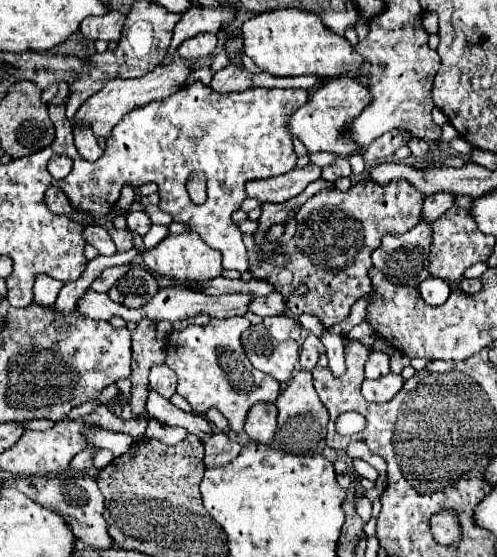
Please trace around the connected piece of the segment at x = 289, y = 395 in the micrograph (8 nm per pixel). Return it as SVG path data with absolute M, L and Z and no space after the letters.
M299 372L293 376L289 382L287 390L281 392L281 396L275 402L279 414L279 426L275 434L275 446L279 446L285 452L321 452L325 446L325 434L327 434L327 422L329 422L329 412L321 404L313 380L309 372Z

